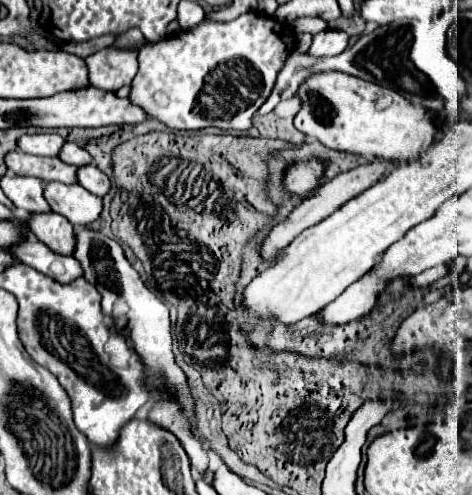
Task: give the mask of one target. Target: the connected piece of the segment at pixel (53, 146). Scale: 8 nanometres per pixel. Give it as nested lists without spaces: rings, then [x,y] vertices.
[[[40,133],[40,135],[22,135],[16,141],[16,147],[30,155],[56,155],[60,151],[60,145],[64,145],[64,139],[56,133]]]

